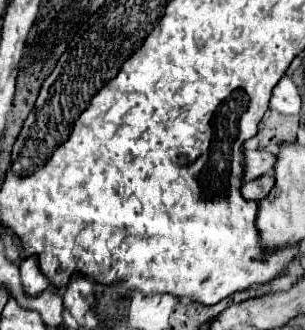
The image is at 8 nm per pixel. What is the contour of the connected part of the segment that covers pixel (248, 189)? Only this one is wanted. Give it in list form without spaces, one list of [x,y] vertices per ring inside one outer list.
[[[264,174],[262,178],[256,178],[252,182],[242,184],[242,196],[248,198],[248,200],[260,202],[262,198],[266,198],[266,194],[272,190],[272,186],[274,186],[274,178],[268,176],[268,174]]]

